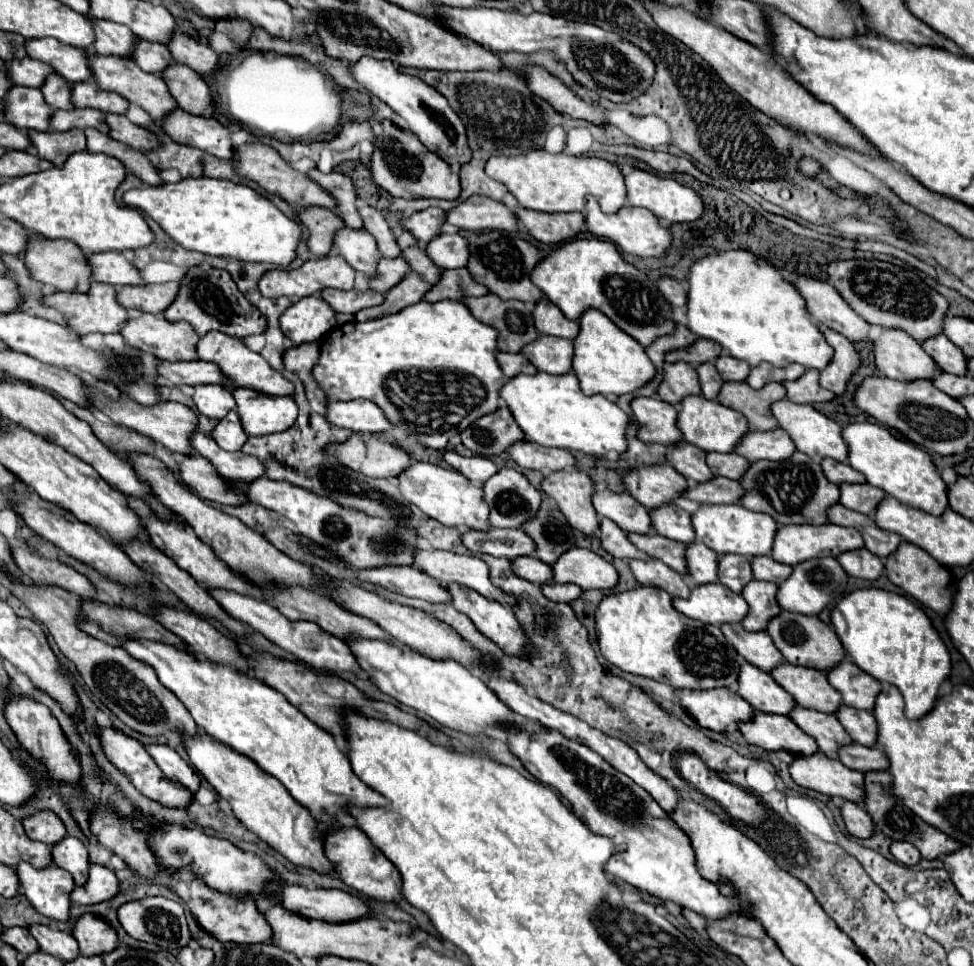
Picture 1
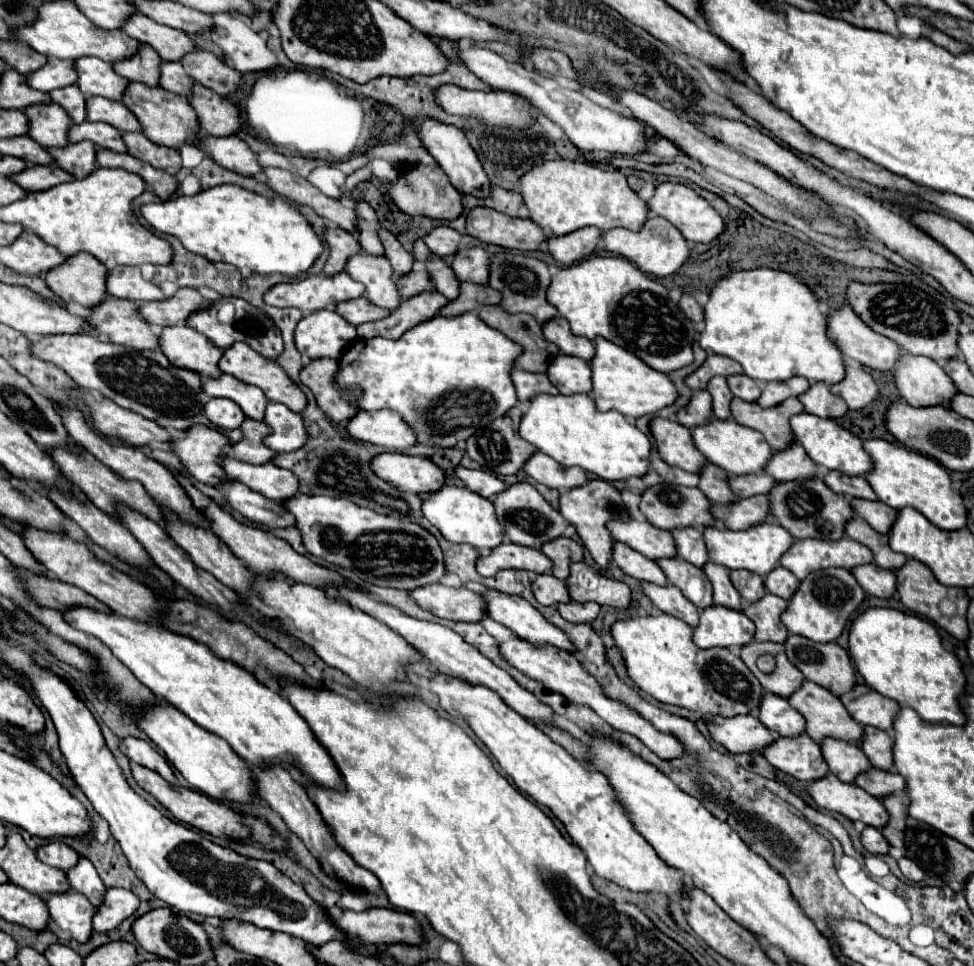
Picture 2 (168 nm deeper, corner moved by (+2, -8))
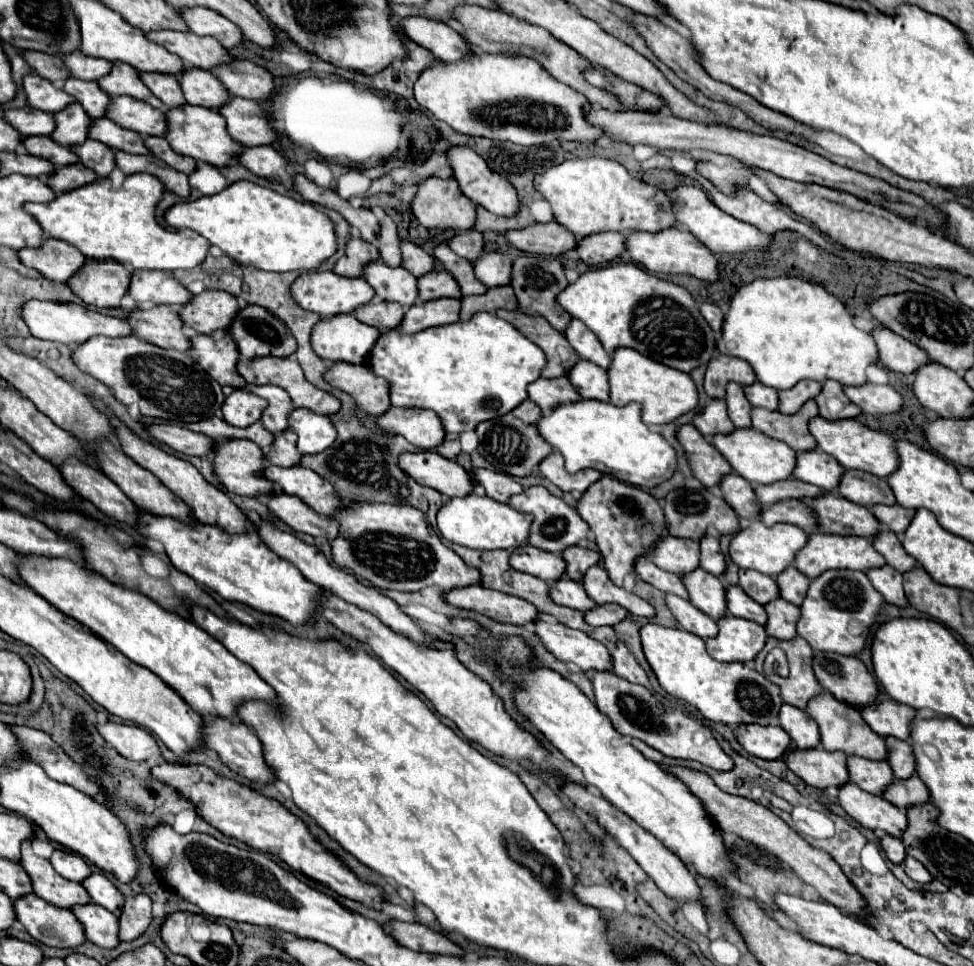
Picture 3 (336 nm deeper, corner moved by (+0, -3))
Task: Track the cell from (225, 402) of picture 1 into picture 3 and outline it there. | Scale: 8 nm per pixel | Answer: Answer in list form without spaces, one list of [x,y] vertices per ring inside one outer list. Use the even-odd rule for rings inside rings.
[[[237,389],[225,399],[221,411],[229,425],[249,427],[261,419],[263,405],[267,405],[267,401],[255,397],[255,393],[247,393],[247,389]]]

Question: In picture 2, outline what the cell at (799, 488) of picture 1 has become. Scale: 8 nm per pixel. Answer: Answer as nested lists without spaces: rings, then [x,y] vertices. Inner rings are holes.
[[[807,478],[793,482],[775,482],[773,490],[767,494],[769,498],[769,516],[789,530],[795,540],[799,538],[821,538],[821,540],[839,540],[843,538],[843,526],[851,518],[853,510],[849,500],[843,494],[835,494],[829,490],[823,480]]]

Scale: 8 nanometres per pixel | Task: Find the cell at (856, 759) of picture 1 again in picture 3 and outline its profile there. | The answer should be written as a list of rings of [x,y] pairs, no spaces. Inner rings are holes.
[[[913,775],[911,779],[899,779],[895,781],[883,795],[889,803],[895,803],[901,809],[907,809],[907,805],[923,805],[923,801],[929,799],[929,789],[923,785],[923,781]]]

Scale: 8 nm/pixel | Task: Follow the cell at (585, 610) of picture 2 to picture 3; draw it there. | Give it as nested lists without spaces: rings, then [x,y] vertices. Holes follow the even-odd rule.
[[[599,605],[597,609],[585,613],[585,621],[589,625],[595,625],[595,627],[599,627],[599,625],[613,627],[613,625],[621,623],[627,615],[629,615],[629,611],[619,607],[619,605]]]

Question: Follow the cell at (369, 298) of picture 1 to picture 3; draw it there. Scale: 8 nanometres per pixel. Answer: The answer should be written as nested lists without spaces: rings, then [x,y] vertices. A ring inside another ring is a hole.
[[[367,303],[365,307],[355,311],[355,317],[359,317],[359,321],[377,327],[379,331],[389,331],[389,329],[397,329],[399,321],[403,321],[403,305],[399,303]]]

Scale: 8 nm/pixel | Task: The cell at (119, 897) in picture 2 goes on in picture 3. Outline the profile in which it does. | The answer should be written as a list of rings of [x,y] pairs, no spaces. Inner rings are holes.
[[[145,893],[135,895],[135,897],[127,897],[125,905],[123,905],[123,913],[119,917],[119,923],[121,923],[119,939],[133,941],[133,939],[141,937],[147,931],[151,919],[153,919],[151,899]]]

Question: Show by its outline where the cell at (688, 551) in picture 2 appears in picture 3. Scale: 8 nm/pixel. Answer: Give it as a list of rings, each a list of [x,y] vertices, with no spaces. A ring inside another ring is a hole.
[[[707,535],[701,539],[701,569],[709,571],[715,577],[721,577],[727,569],[725,555],[721,555],[719,539],[713,535]]]

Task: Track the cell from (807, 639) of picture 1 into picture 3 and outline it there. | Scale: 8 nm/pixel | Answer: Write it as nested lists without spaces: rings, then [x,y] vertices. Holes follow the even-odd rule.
[[[817,653],[813,657],[813,671],[819,683],[837,699],[853,707],[869,705],[877,699],[879,689],[875,677],[857,657],[843,657],[837,653]]]

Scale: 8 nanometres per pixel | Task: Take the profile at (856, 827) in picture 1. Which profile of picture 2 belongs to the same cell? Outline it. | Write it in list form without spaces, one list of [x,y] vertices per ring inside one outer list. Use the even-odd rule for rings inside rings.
[[[865,826],[861,832],[861,844],[871,852],[871,854],[887,854],[889,852],[889,842],[883,838],[883,834],[877,828]]]

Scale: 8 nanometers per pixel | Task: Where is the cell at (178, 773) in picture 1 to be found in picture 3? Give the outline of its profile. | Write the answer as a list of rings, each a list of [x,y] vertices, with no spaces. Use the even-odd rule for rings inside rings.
[[[107,721],[107,723],[97,723],[97,731],[125,759],[149,761],[153,755],[161,755],[153,735],[141,729],[139,725],[123,723],[123,721],[121,723]]]

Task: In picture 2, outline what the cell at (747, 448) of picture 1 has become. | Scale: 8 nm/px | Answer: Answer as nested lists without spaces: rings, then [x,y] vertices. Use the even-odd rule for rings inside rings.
[[[793,442],[789,448],[775,452],[773,458],[769,460],[769,466],[765,466],[763,472],[773,476],[775,480],[803,480],[813,478],[817,466],[805,454],[803,446]]]

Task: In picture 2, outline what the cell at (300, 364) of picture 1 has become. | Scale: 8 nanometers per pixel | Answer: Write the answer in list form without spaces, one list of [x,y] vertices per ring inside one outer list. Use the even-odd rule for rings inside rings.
[[[315,358],[301,370],[301,382],[315,394],[317,406],[325,412],[327,418],[333,422],[349,420],[357,414],[357,408],[353,408],[349,398],[339,390],[335,384],[335,372],[337,372],[337,360],[333,358]]]

